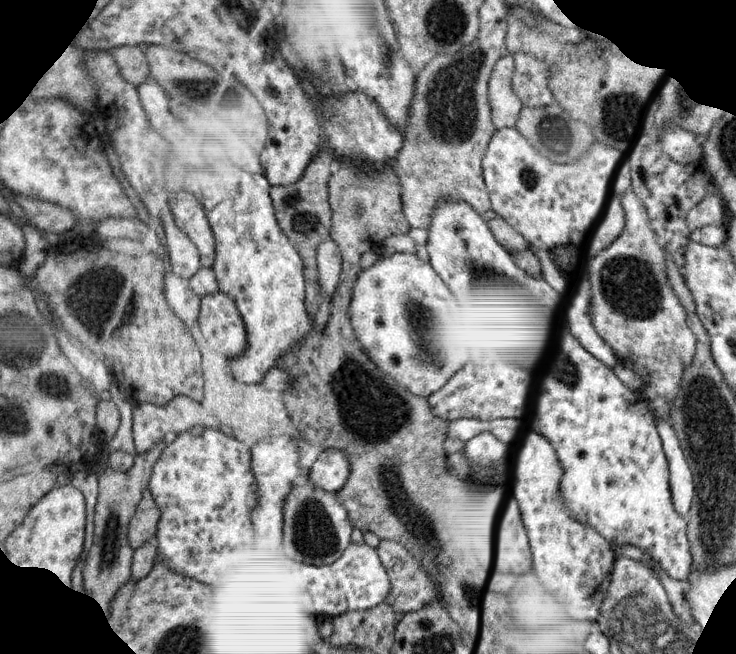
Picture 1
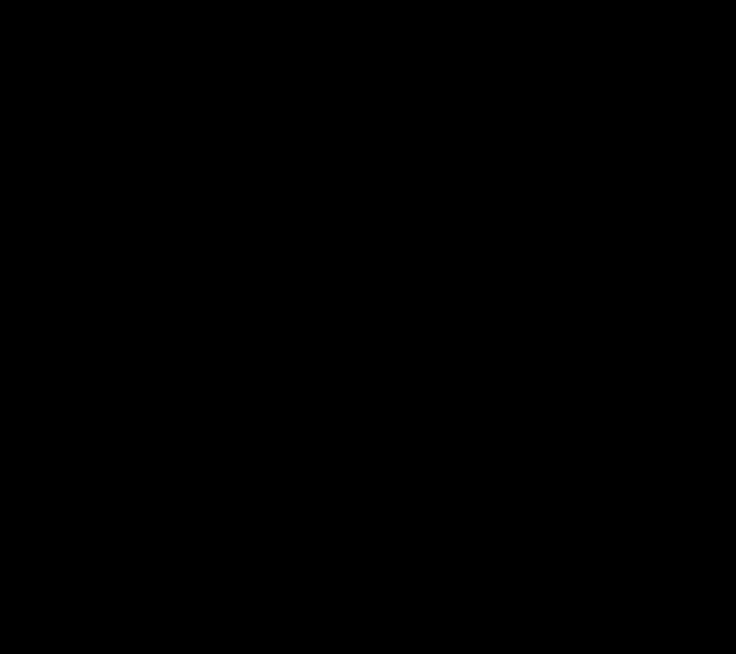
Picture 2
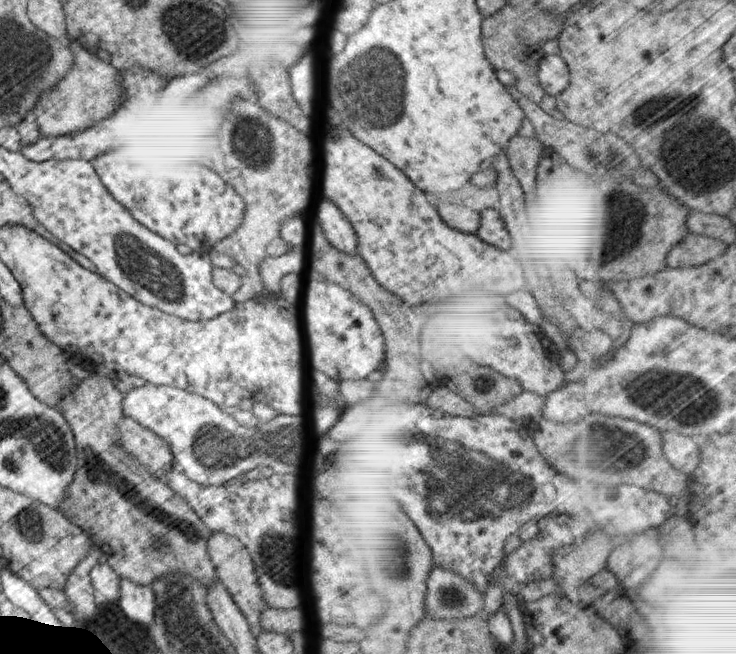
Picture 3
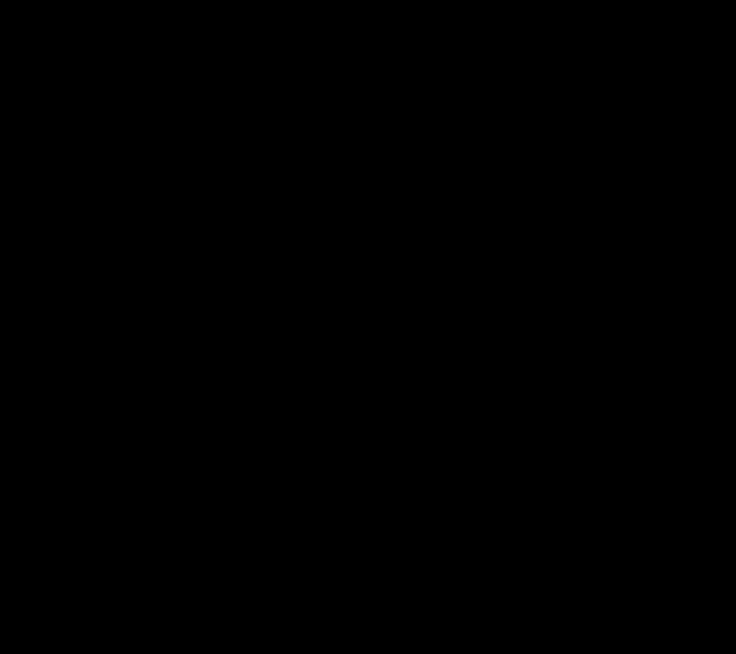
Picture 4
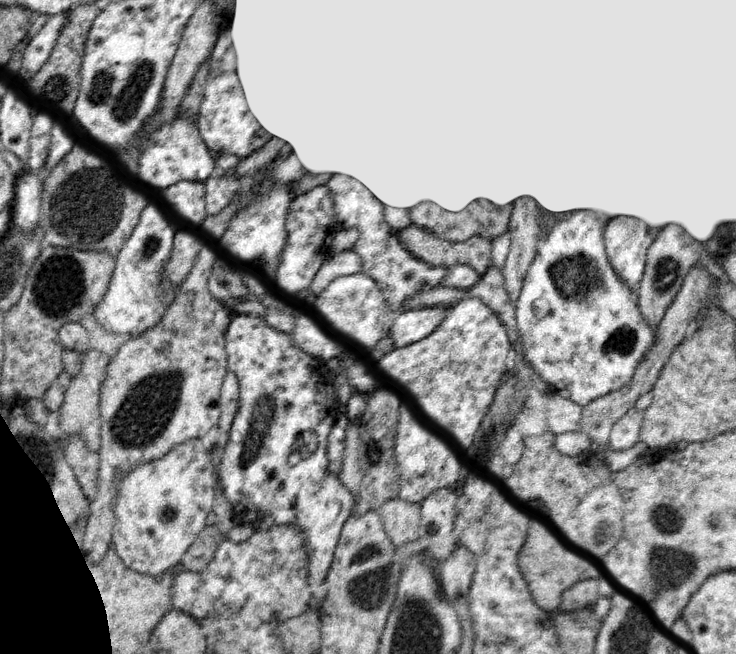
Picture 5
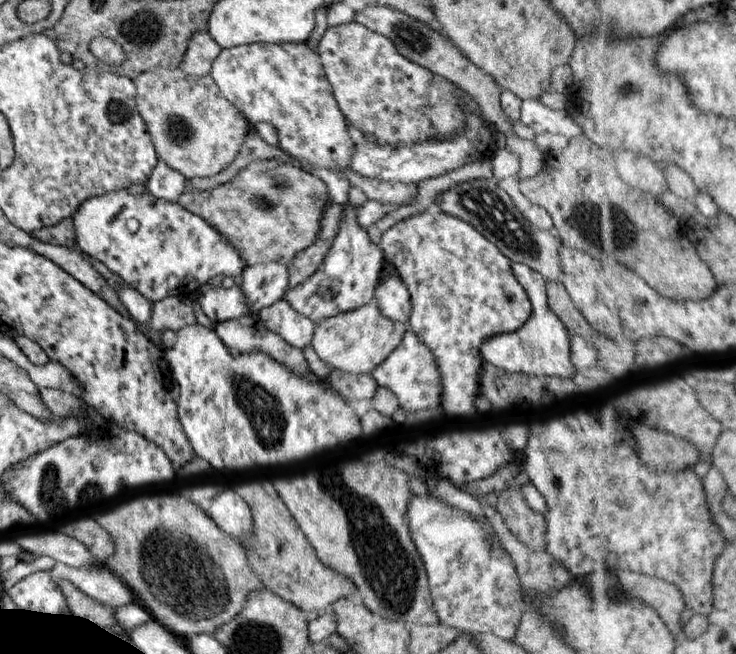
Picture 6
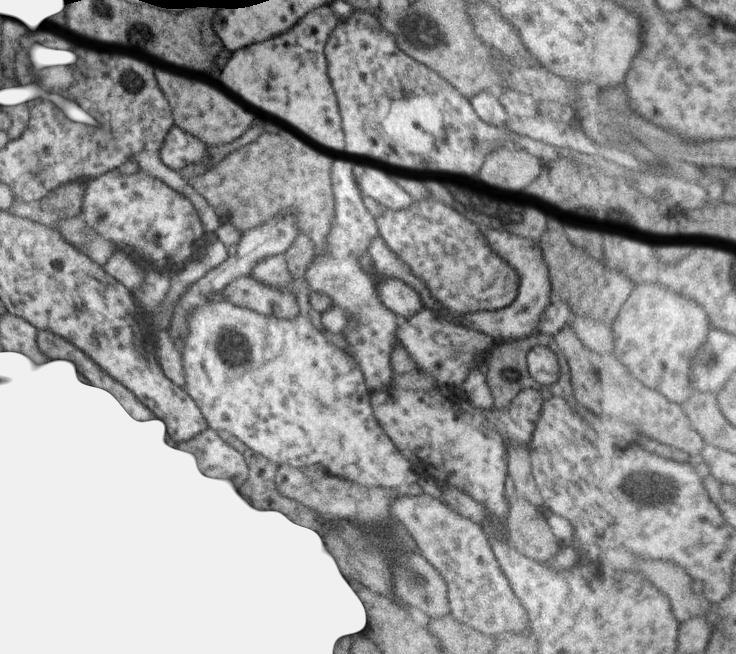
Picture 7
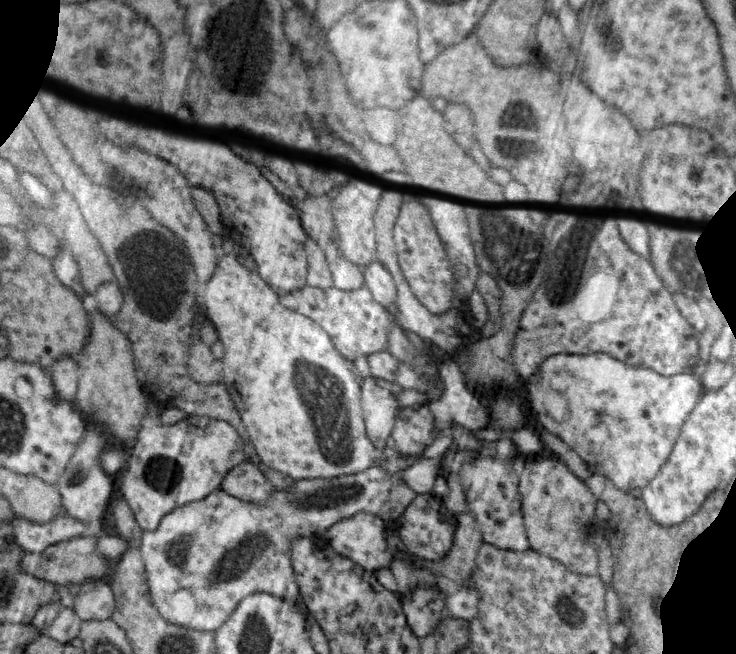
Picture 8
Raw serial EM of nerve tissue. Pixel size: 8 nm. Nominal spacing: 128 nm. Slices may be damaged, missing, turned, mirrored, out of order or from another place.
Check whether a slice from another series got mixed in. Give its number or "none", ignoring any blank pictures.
none

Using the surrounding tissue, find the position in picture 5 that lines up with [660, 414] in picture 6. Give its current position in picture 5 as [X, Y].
[345, 629]

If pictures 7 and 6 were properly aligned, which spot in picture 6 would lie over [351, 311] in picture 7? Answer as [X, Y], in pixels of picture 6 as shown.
[351, 338]

